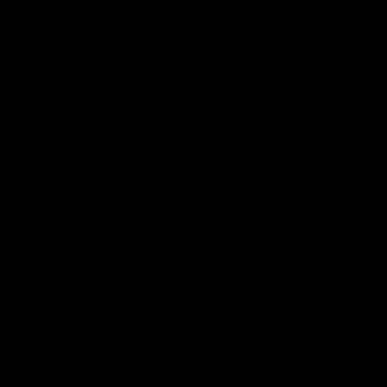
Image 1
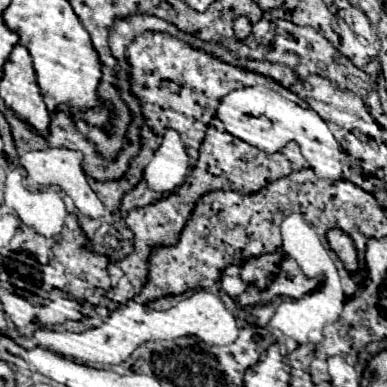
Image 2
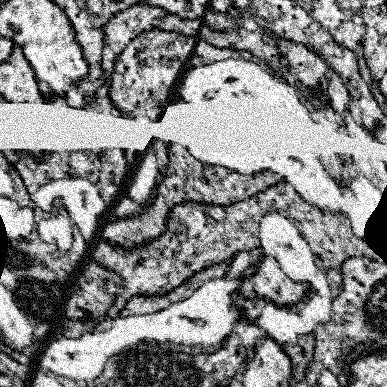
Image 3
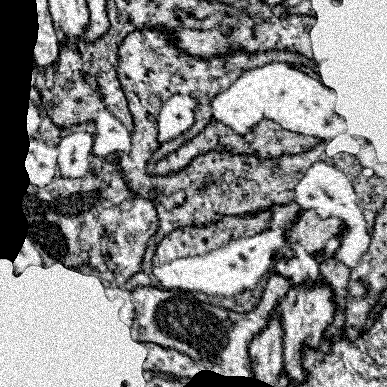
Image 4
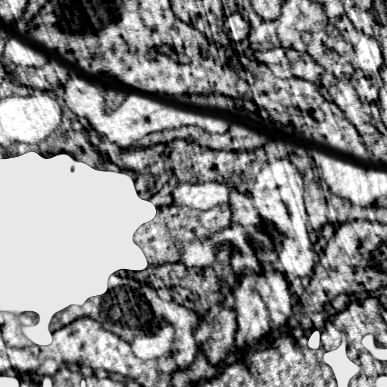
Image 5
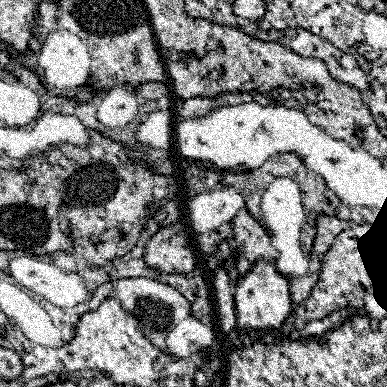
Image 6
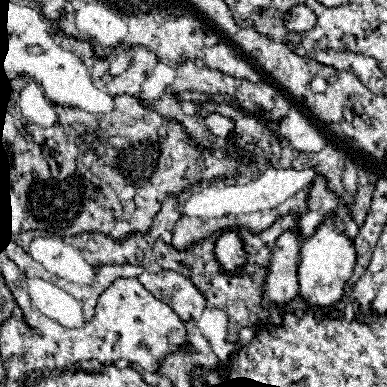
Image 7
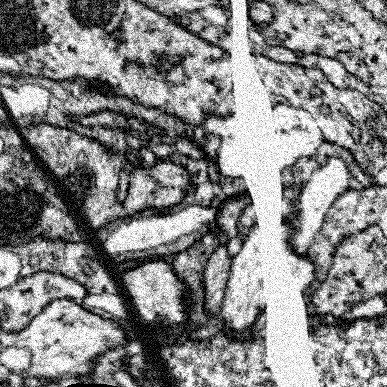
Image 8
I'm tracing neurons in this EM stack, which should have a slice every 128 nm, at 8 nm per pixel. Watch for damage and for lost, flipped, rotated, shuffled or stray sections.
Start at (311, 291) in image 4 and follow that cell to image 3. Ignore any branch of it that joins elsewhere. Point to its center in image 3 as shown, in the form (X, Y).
(266, 382)

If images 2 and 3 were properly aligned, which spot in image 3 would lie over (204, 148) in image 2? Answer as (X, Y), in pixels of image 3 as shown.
(174, 163)

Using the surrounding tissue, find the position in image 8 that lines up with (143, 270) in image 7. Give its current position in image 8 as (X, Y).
(92, 290)

